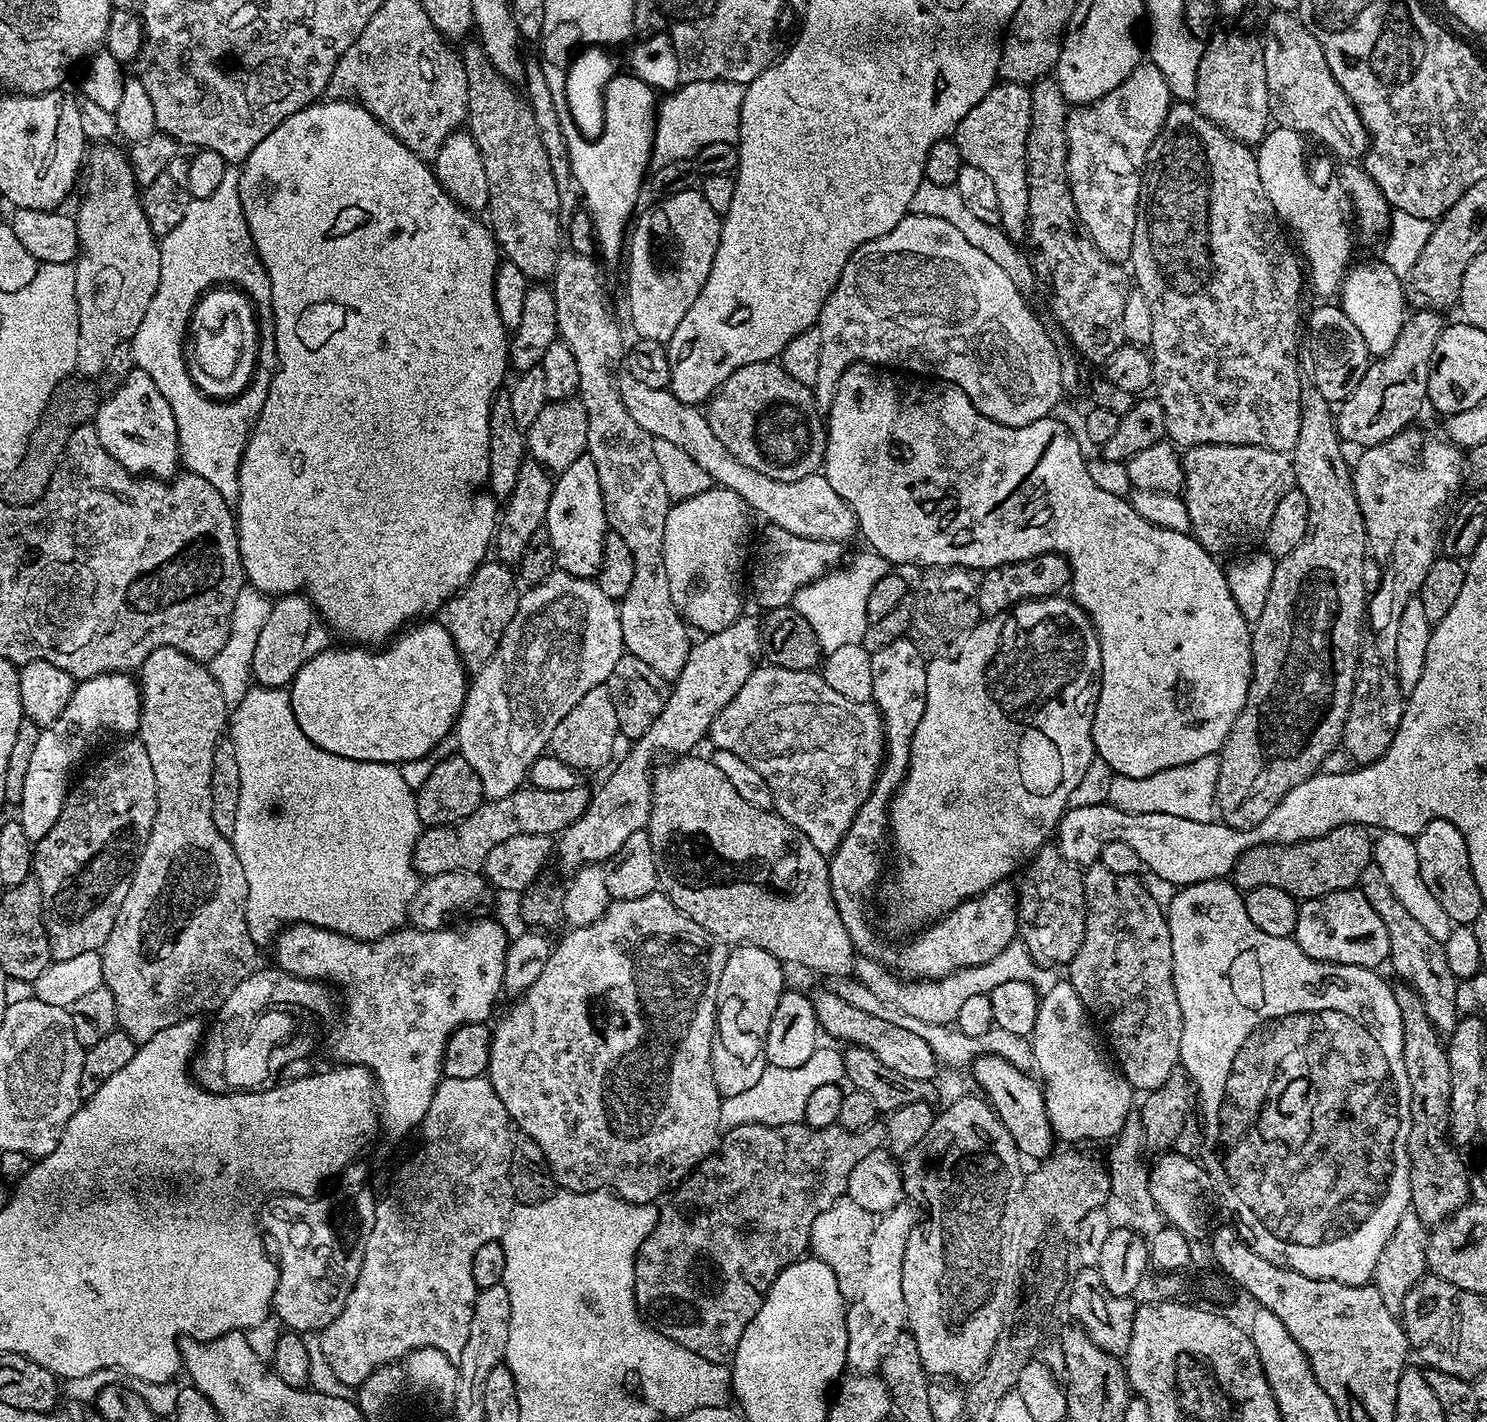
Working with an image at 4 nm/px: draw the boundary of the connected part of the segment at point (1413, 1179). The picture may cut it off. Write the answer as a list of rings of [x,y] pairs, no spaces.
[[[1400,986],[1395,989],[1398,1010],[1402,1010],[1402,1050],[1404,1051],[1404,1065],[1406,1078],[1410,1082],[1410,1134],[1408,1135],[1408,1165],[1410,1166],[1410,1208],[1418,1214],[1422,1223],[1429,1226],[1439,1226],[1449,1216],[1469,1203],[1470,1171],[1459,1156],[1457,1145],[1453,1144],[1449,1134],[1450,1126],[1450,1066],[1442,1037],[1436,1027],[1426,1018],[1422,998],[1410,987]]]

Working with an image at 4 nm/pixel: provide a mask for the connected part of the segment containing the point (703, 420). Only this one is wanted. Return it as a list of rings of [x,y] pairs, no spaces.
[[[626,370],[615,373],[616,392],[622,398],[622,406],[626,406],[630,418],[649,432],[653,438],[666,438],[666,442],[674,442],[681,450],[686,450],[713,482],[713,485],[734,490],[748,503],[749,509],[760,516],[765,516],[768,524],[778,526],[782,530],[790,530],[790,534],[798,534],[811,540],[834,540],[845,542],[858,532],[856,515],[843,500],[834,486],[823,474],[807,476],[798,482],[778,482],[774,478],[766,478],[766,474],[758,474],[748,466],[742,466],[722,442],[718,442],[718,434],[710,430],[707,415],[699,407],[686,404],[668,388],[645,386]]]

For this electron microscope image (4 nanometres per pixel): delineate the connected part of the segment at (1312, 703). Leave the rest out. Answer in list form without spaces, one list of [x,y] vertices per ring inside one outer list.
[[[1304,346],[1299,349],[1300,353],[1300,421],[1298,422],[1298,442],[1292,448],[1290,453],[1292,457],[1292,465],[1294,466],[1294,478],[1296,479],[1296,487],[1299,488],[1302,494],[1306,494],[1306,506],[1310,506],[1310,518],[1308,519],[1308,525],[1306,526],[1306,538],[1302,538],[1302,542],[1298,547],[1292,551],[1286,558],[1275,561],[1275,570],[1273,574],[1273,581],[1270,582],[1269,594],[1266,595],[1266,606],[1263,607],[1262,616],[1251,625],[1250,631],[1252,633],[1252,681],[1248,687],[1248,693],[1246,694],[1246,702],[1242,706],[1242,710],[1238,714],[1238,718],[1234,722],[1234,726],[1230,730],[1230,734],[1226,738],[1223,748],[1220,749],[1218,755],[1220,758],[1220,773],[1218,774],[1216,797],[1215,797],[1215,811],[1218,813],[1219,819],[1223,823],[1230,825],[1231,828],[1253,828],[1258,826],[1258,822],[1262,822],[1262,818],[1266,818],[1266,814],[1270,814],[1270,810],[1274,810],[1274,806],[1278,806],[1278,802],[1282,802],[1282,798],[1286,794],[1290,794],[1290,790],[1294,790],[1294,786],[1298,786],[1298,782],[1306,782],[1306,778],[1315,776],[1317,772],[1321,771],[1323,766],[1323,760],[1331,752],[1337,751],[1341,747],[1344,738],[1344,723],[1348,717],[1348,711],[1350,710],[1350,702],[1352,701],[1352,691],[1356,685],[1356,671],[1360,668],[1360,649],[1362,647],[1362,633],[1366,628],[1366,613],[1368,611],[1368,598],[1370,595],[1369,589],[1364,589],[1364,559],[1369,559],[1370,545],[1368,542],[1368,535],[1364,529],[1364,519],[1362,518],[1362,510],[1358,506],[1358,498],[1354,494],[1352,489],[1352,468],[1344,461],[1345,449],[1342,447],[1342,441],[1340,435],[1336,433],[1336,417],[1334,415],[1333,405],[1328,403],[1326,398],[1322,398],[1322,394],[1316,388],[1316,379],[1314,378],[1314,364],[1312,362],[1312,349]]]

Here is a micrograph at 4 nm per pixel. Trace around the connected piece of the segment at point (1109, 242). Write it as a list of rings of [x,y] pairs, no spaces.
[[[1141,62],[1122,82],[1122,86],[1114,86],[1114,90],[1110,90],[1110,94],[1106,94],[1102,98],[1098,98],[1093,104],[1087,106],[1076,106],[1069,111],[1068,114],[1068,182],[1072,186],[1072,197],[1074,198],[1074,206],[1079,223],[1082,225],[1083,231],[1091,236],[1096,249],[1108,260],[1124,262],[1131,257],[1132,239],[1134,238],[1134,226],[1136,225],[1136,215],[1140,209],[1140,186],[1144,179],[1144,166],[1148,158],[1148,151],[1154,142],[1156,135],[1162,130],[1162,126],[1168,117],[1168,111],[1172,108],[1174,97],[1172,91],[1168,88],[1166,78],[1162,76],[1162,70],[1158,70],[1158,66],[1154,66],[1151,62]]]

